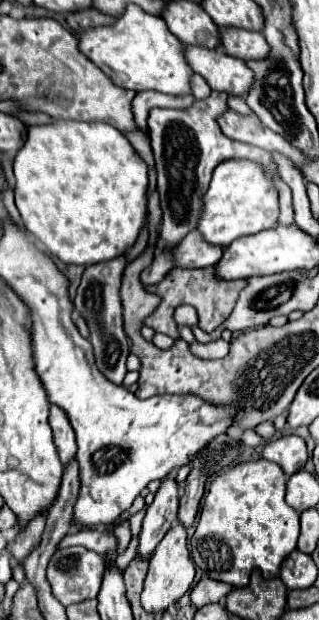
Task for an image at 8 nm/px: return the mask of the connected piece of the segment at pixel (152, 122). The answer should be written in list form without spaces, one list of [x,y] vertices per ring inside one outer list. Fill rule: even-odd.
[[[213,91],[207,99],[195,101],[191,109],[151,109],[147,119],[147,133],[151,139],[153,155],[155,155],[155,169],[157,169],[157,189],[161,195],[161,209],[163,209],[163,221],[159,239],[155,245],[155,259],[149,267],[141,271],[141,283],[143,285],[155,285],[159,283],[171,269],[173,259],[169,259],[169,251],[177,247],[177,243],[195,229],[197,215],[201,215],[201,199],[209,187],[213,169],[227,159],[251,159],[261,163],[267,173],[273,177],[273,185],[279,191],[279,203],[281,203],[281,225],[293,225],[293,201],[289,187],[281,181],[277,175],[277,167],[271,161],[271,153],[247,143],[233,141],[225,137],[217,125],[217,119],[227,111],[227,93]]]

